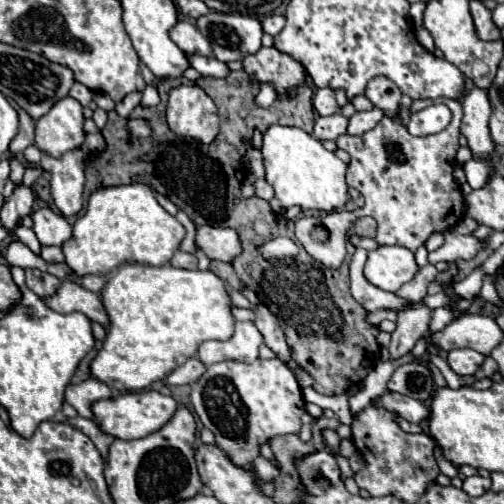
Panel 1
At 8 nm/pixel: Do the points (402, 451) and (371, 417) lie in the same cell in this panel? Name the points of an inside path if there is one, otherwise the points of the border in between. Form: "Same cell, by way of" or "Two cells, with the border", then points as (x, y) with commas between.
Same cell, by way of (387, 435)

